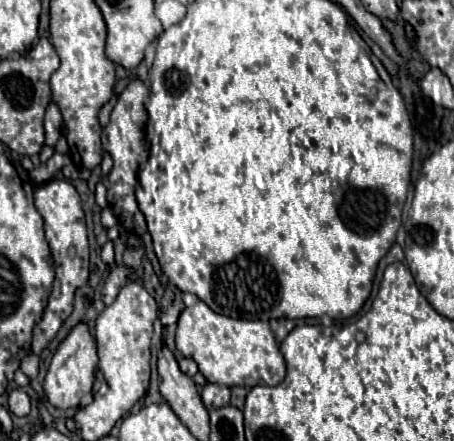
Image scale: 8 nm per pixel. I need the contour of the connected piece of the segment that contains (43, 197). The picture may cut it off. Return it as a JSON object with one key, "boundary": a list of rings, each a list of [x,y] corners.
{"boundary":[[[52,179],[44,185],[38,185],[34,191],[34,203],[44,219],[46,229],[46,241],[50,245],[52,257],[54,257],[54,269],[56,269],[56,281],[52,287],[52,295],[48,301],[48,307],[44,311],[42,321],[34,327],[34,341],[31,351],[36,355],[42,353],[42,349],[50,343],[50,339],[58,333],[62,323],[72,313],[74,293],[78,287],[88,283],[90,277],[90,263],[88,263],[88,237],[86,237],[86,223],[84,223],[84,211],[80,205],[80,197],[76,189],[64,181],[64,179]]]}

